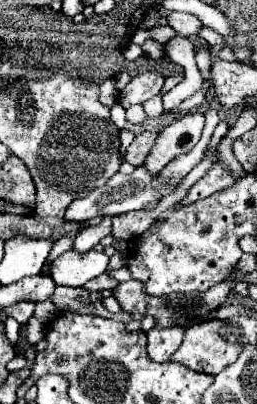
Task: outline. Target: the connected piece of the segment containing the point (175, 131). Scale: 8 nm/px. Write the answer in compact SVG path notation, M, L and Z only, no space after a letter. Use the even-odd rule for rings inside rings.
M201 112L185 114L183 118L165 126L157 144L151 148L145 160L147 170L151 174L157 174L175 156L189 152L199 142L203 126L205 126L205 116Z

